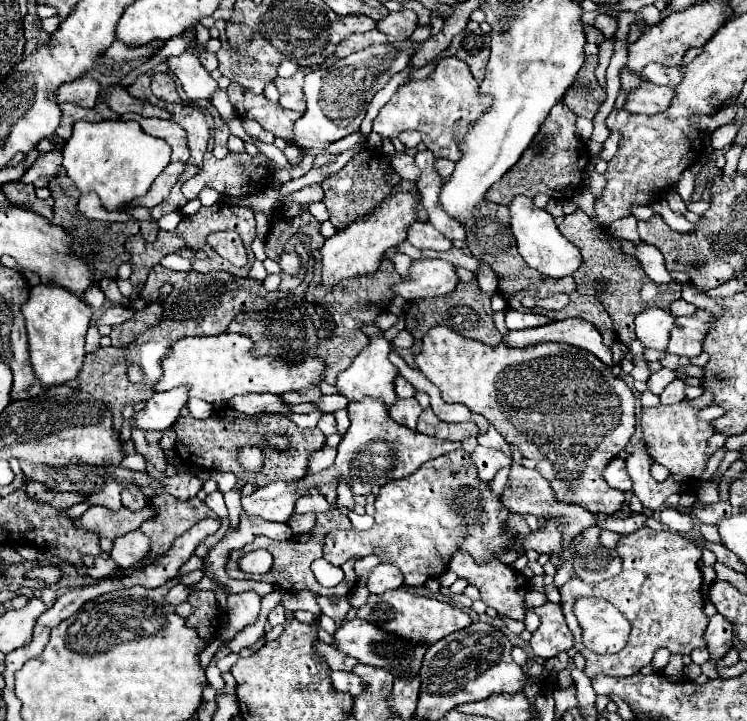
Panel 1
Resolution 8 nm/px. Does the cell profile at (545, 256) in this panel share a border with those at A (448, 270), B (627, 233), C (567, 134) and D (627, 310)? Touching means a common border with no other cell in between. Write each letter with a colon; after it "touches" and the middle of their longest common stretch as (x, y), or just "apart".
A: apart
B: apart
C: touches (518, 194)
D: touches (574, 246)

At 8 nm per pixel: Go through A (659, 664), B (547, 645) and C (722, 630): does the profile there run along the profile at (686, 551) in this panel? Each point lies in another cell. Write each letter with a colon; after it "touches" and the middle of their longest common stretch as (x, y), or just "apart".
A: touches (658, 649)
B: touches (564, 616)
C: touches (704, 632)

